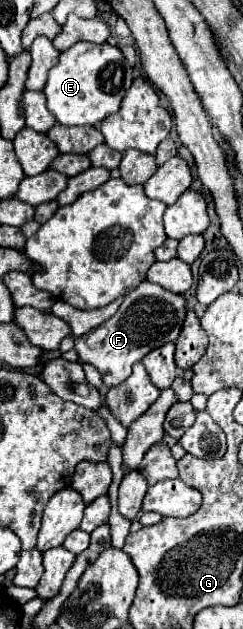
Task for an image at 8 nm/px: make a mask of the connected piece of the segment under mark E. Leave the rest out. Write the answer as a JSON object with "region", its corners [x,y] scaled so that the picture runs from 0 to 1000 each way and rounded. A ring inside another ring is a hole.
{"region":[[[317,67],[284,79],[251,83],[243,102],[202,114],[202,127],[177,140],[193,153],[193,172],[259,200],[391,200],[449,181],[473,181],[531,137],[547,134],[547,108],[481,73]]]}

